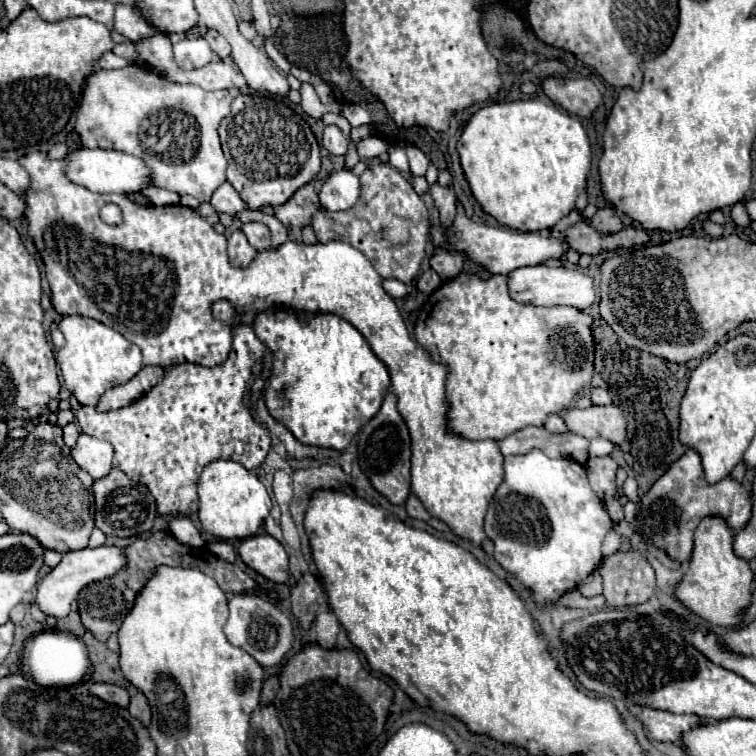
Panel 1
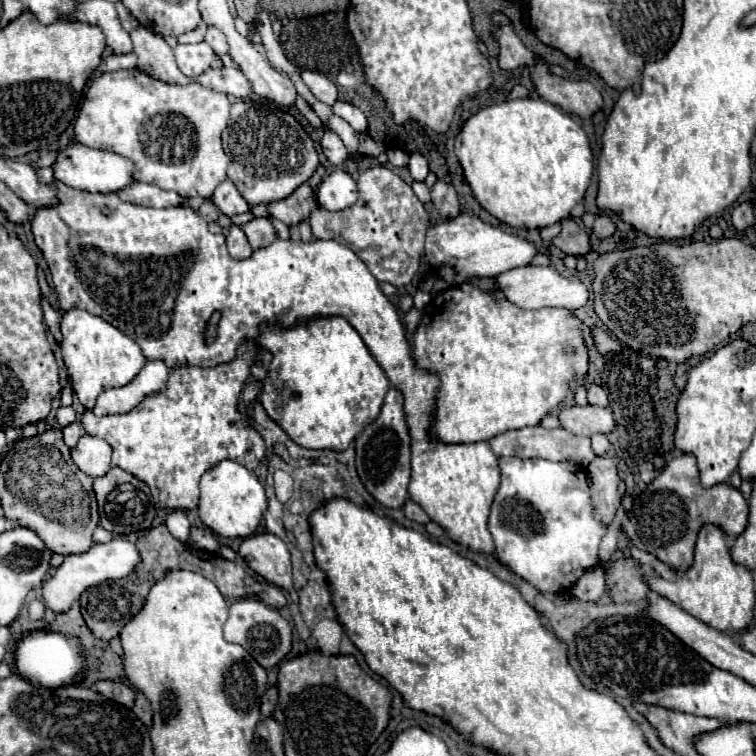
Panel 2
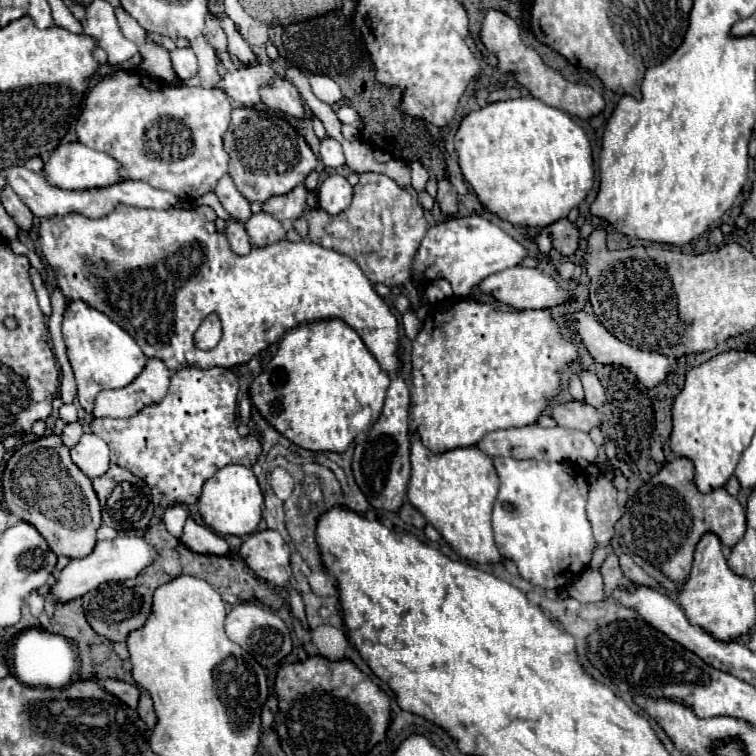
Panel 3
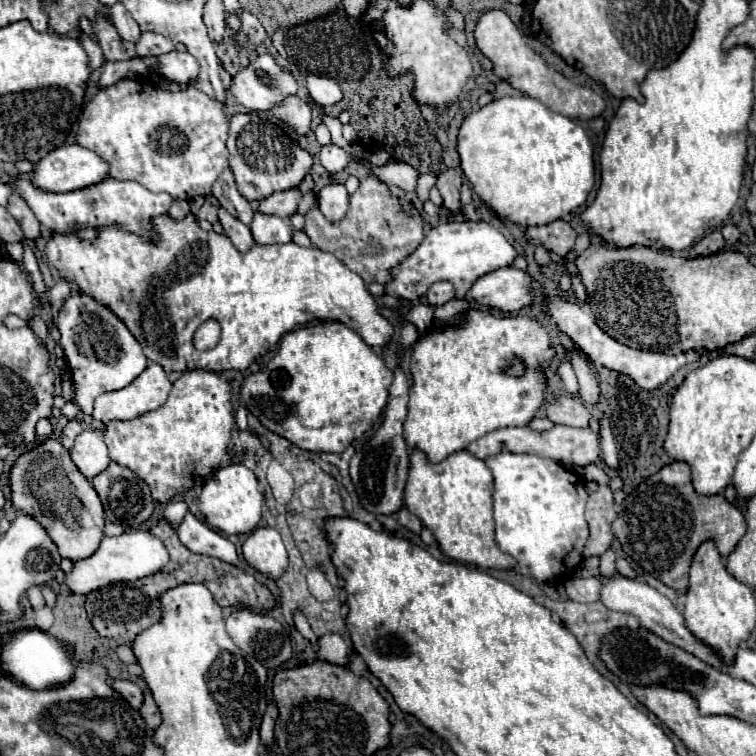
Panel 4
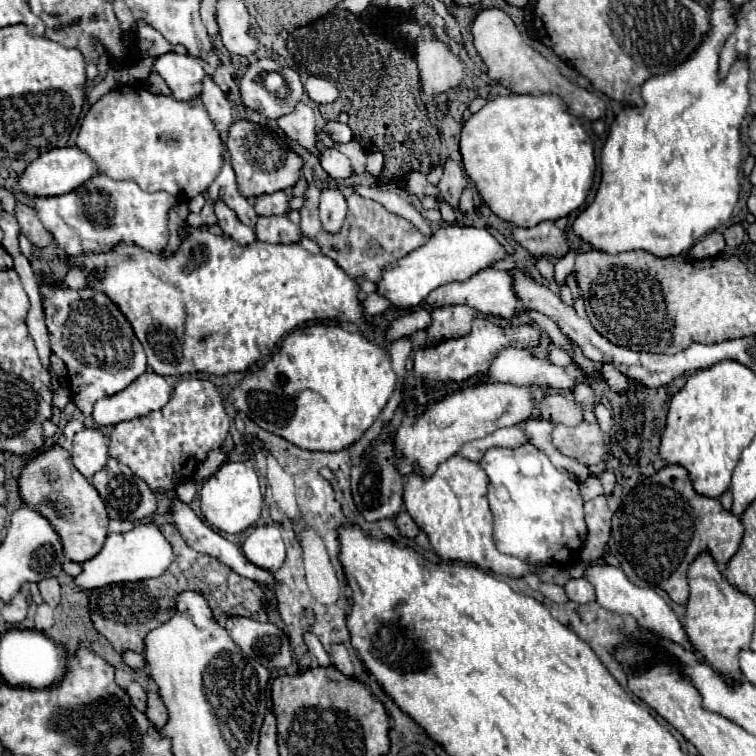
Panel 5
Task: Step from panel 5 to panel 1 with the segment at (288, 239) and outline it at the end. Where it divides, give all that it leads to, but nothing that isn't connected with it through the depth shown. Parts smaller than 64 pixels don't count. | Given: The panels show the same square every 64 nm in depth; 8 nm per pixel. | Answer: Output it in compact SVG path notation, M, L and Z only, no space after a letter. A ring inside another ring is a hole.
M248 222L248 224L242 226L242 232L246 234L248 242L250 242L258 252L270 248L270 230L268 230L268 226L264 226L264 224L260 224L260 222Z

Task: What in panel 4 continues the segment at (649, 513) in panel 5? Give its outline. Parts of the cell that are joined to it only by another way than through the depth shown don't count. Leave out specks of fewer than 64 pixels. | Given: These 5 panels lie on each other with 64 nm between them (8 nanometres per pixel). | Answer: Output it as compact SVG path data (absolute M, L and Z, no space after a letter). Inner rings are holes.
M672 462L626 496L612 530L628 558L650 576L684 594L688 590L690 562L698 546L704 540L714 540L720 554L728 556L744 536L746 520L740 508L730 504L722 494L696 494L690 480L690 466L686 462Z

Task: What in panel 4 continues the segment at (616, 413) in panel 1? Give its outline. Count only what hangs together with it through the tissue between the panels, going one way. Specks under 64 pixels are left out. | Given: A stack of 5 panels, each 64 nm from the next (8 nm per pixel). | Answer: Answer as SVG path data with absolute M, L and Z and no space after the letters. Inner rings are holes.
M560 396L560 398L552 400L552 404L548 404L548 408L546 408L546 416L554 424L574 426L574 428L586 428L592 418L592 414L584 406L584 402L574 396Z

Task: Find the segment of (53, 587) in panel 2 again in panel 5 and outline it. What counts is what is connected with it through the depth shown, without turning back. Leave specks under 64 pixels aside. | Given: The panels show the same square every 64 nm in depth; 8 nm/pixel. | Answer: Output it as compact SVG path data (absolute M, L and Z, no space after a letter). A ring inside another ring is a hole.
M140 522L126 534L108 534L102 550L82 564L82 572L74 576L74 582L82 590L94 590L114 582L138 582L156 578L172 564L172 560L172 548L162 536L160 528L154 522Z

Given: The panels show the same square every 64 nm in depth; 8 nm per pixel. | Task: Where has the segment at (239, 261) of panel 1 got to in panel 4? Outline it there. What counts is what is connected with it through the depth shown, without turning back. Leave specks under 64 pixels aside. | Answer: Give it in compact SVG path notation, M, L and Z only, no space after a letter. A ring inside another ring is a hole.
M224 208L218 210L218 218L220 218L220 224L224 226L226 236L236 246L236 250L238 252L248 252L252 248L252 244L254 244L252 234L250 234L250 228L246 224L242 224L240 220L236 220L234 216L230 216Z

